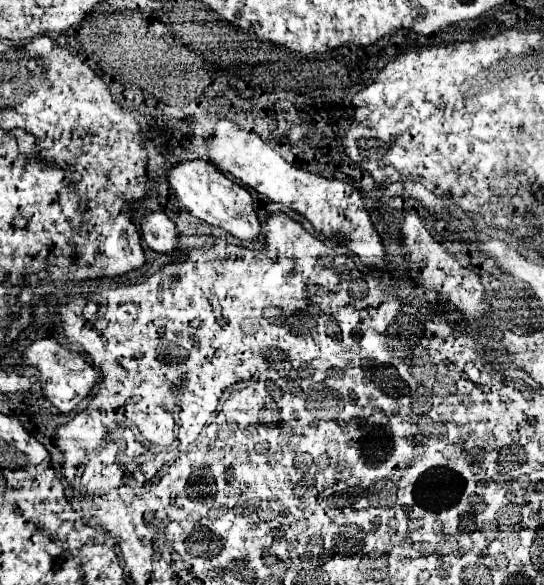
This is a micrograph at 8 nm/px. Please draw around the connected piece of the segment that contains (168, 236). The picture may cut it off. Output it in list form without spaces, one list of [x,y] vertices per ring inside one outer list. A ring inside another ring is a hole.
[[[144,211],[140,229],[142,229],[142,237],[150,249],[154,249],[158,253],[174,253],[178,229],[164,215],[164,211]]]

